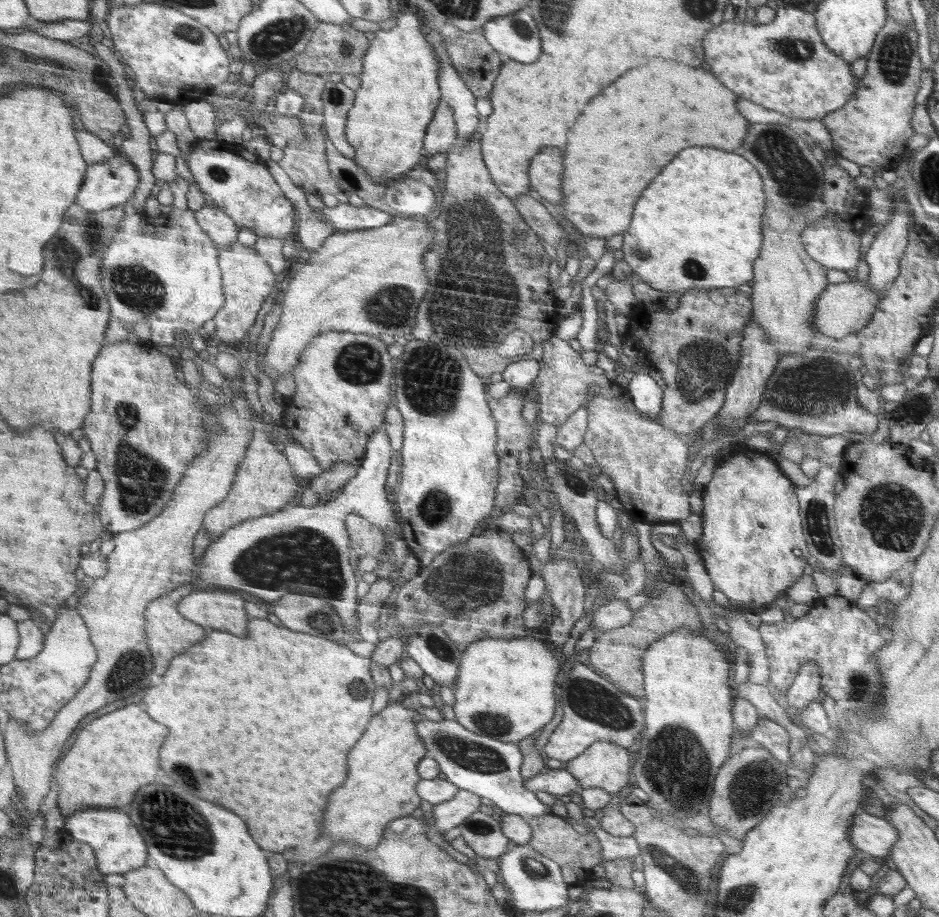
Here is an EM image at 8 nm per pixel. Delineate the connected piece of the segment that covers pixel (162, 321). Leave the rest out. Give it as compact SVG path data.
M174 206L172 212L158 217L142 213L128 215L121 222L115 242L106 248L101 269L100 278L109 301L112 302L113 314L129 325L144 321L151 323L151 344L180 345L176 340L178 331L187 331L190 335L202 332L204 324L215 320L227 301L223 270L218 264L221 254L218 254L216 243L191 209L182 210Z

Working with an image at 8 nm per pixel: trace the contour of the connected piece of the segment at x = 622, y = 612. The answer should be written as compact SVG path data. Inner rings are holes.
M609 600L606 604L596 607L590 627L597 630L599 635L603 631L620 628L632 623L636 615L628 607L626 600Z

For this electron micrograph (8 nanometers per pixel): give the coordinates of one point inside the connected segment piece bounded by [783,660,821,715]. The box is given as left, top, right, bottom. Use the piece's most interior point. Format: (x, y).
(806, 687)

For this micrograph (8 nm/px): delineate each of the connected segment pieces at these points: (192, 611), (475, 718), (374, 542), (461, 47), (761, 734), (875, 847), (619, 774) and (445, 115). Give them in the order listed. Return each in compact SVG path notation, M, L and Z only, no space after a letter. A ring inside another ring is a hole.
M198 590L188 595L179 611L194 622L211 630L232 631L232 634L248 634L248 617L244 612L244 600L238 593L224 590Z
M534 636L515 639L485 638L468 645L461 654L458 672L453 686L455 704L453 706L456 720L468 730L479 735L499 738L508 743L523 742L536 730L546 726L554 716L554 686L558 670L562 668L560 658Z
M350 513L346 516L346 528L351 534L355 558L362 558L366 554L379 559L384 557L382 552L386 550L386 546L382 546L382 544L386 544L386 538L374 523L359 514Z
M441 24L439 33L445 42L445 49L451 64L455 66L475 98L489 98L495 78L499 75L499 70L505 58L499 52L495 52L488 44L488 41L483 37L483 29L466 32L452 25Z
M765 716L759 717L757 725L751 732L751 742L769 750L780 762L791 766L788 744L791 741L788 731L776 721Z
M858 810L852 818L851 840L856 849L873 857L889 858L892 846L898 842L900 834L896 827L884 818Z
M596 742L560 768L574 774L582 789L603 788L612 795L632 785L629 749L615 742Z
M441 100L435 110L434 120L432 120L425 137L425 162L428 157L438 154L438 152L446 152L446 148L450 148L454 138L459 135L458 124L454 124L450 107L447 102Z

